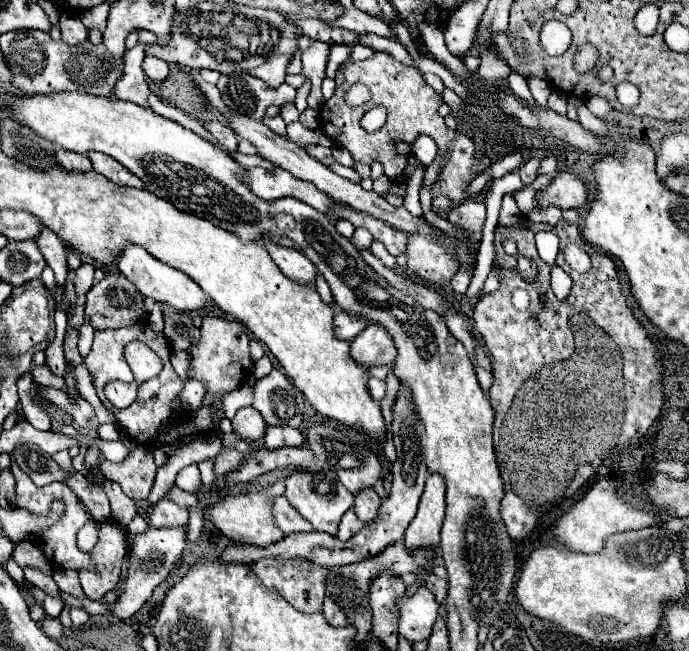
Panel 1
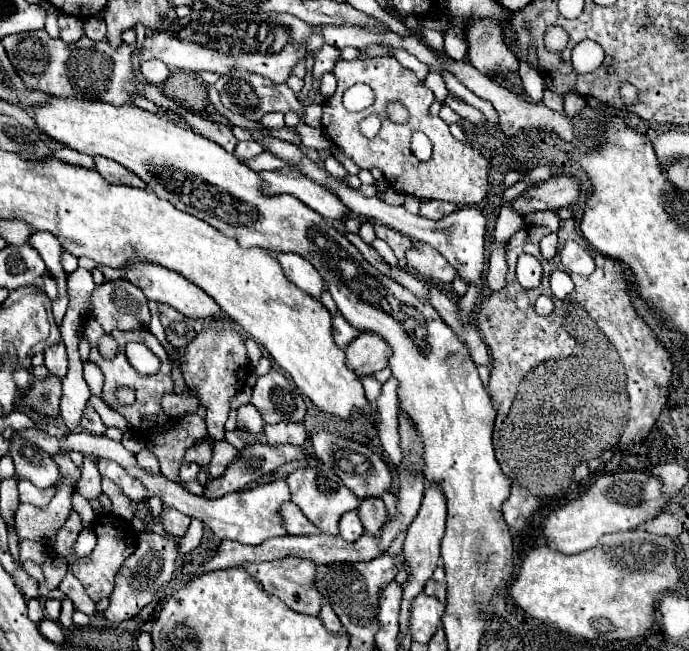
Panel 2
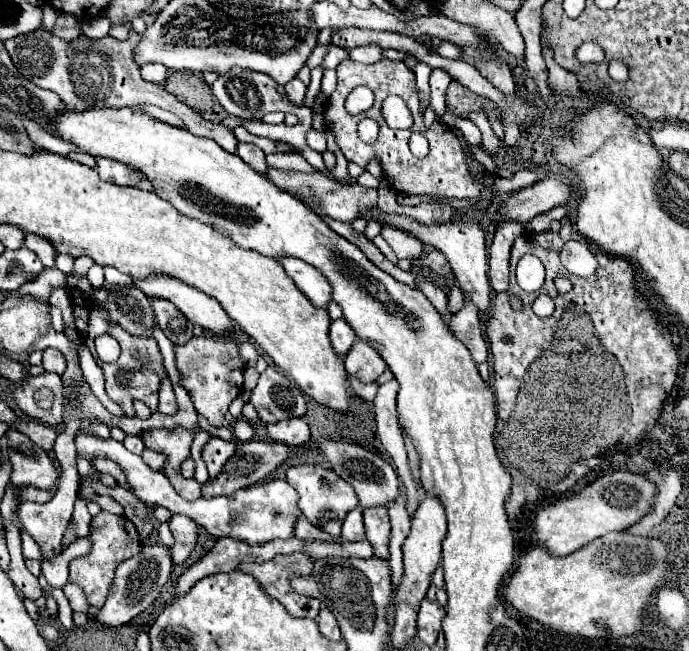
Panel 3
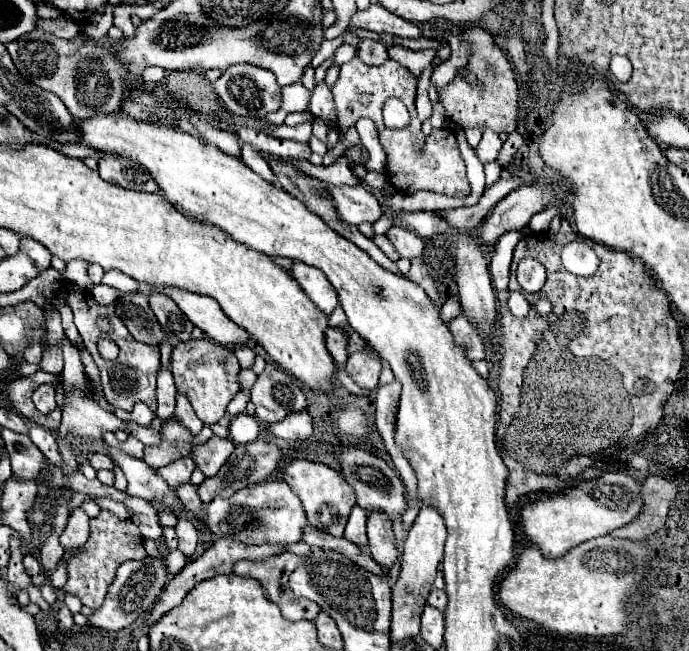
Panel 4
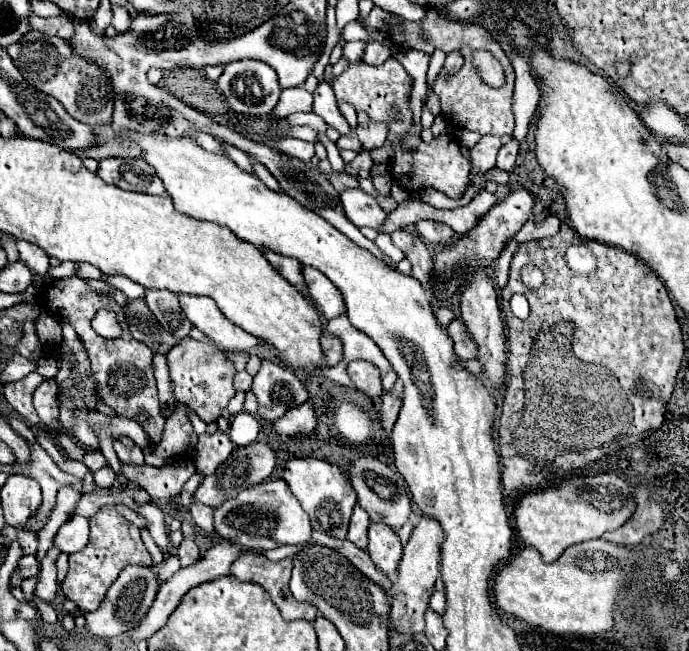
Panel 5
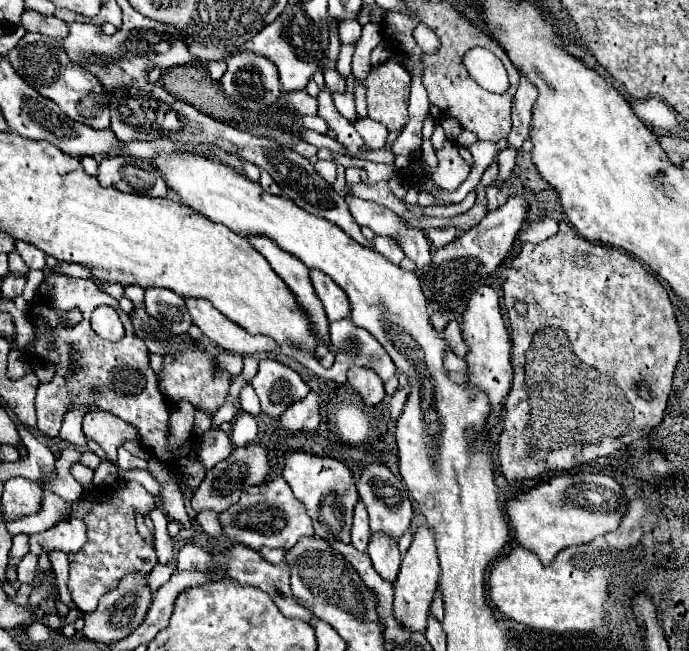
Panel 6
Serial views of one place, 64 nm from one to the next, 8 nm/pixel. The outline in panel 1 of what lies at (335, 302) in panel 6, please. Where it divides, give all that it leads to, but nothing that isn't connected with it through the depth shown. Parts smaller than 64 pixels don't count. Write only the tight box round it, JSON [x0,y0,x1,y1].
[264,240,316,286]

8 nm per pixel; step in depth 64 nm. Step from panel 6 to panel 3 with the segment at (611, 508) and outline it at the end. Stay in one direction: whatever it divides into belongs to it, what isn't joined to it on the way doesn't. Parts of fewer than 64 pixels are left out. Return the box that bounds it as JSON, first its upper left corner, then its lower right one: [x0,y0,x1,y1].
[532,472,654,556]

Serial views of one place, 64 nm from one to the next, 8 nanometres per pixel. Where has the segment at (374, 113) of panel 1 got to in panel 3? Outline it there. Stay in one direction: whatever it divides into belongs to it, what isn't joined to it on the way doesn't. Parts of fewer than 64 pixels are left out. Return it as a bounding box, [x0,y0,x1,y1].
[358,118,378,144]

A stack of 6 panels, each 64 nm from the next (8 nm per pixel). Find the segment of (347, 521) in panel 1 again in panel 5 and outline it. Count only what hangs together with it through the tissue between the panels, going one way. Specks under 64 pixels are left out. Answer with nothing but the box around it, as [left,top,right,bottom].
[348,504,370,550]

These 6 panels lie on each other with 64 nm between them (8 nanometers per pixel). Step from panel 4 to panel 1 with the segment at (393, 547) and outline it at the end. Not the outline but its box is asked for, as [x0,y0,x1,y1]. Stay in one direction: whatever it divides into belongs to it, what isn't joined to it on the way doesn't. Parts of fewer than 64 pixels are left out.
[354,488,380,522]

